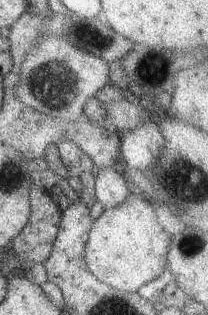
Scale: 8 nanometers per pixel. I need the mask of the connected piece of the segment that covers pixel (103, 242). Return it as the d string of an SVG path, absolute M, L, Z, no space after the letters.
M129 192L122 203L110 209L103 208L101 215L92 222L84 246L84 261L89 272L99 282L118 291L135 293L140 286L155 280L165 270L169 236L157 221L156 208L147 196L139 198L137 194Z

